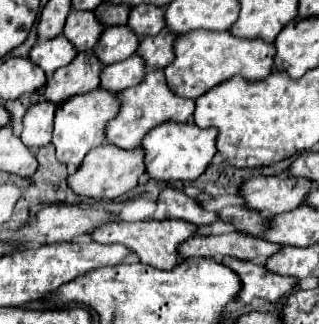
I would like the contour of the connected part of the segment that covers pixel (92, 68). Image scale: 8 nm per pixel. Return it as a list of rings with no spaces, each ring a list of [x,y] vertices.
[[[93,51],[77,53],[77,57],[57,69],[51,79],[45,83],[45,99],[59,105],[65,99],[81,93],[89,93],[99,87],[99,71],[101,71],[99,59],[93,55]]]

